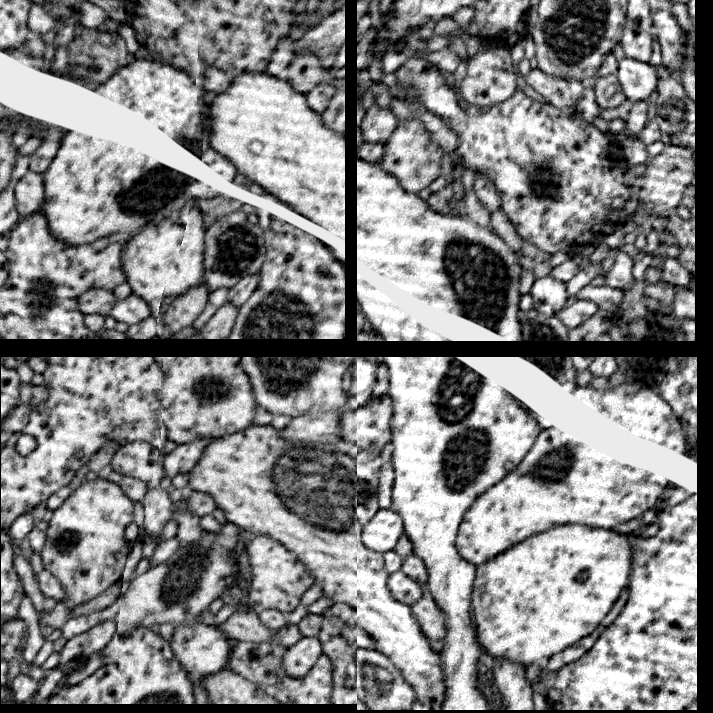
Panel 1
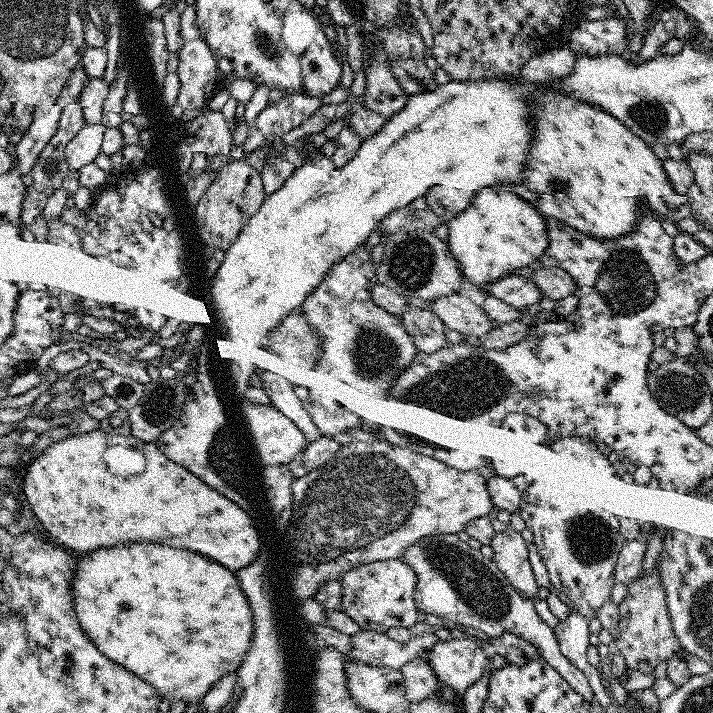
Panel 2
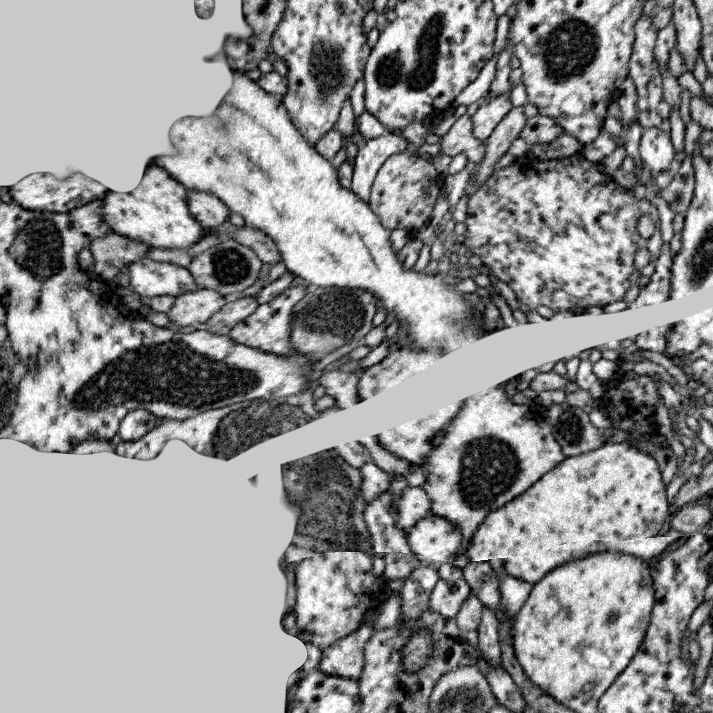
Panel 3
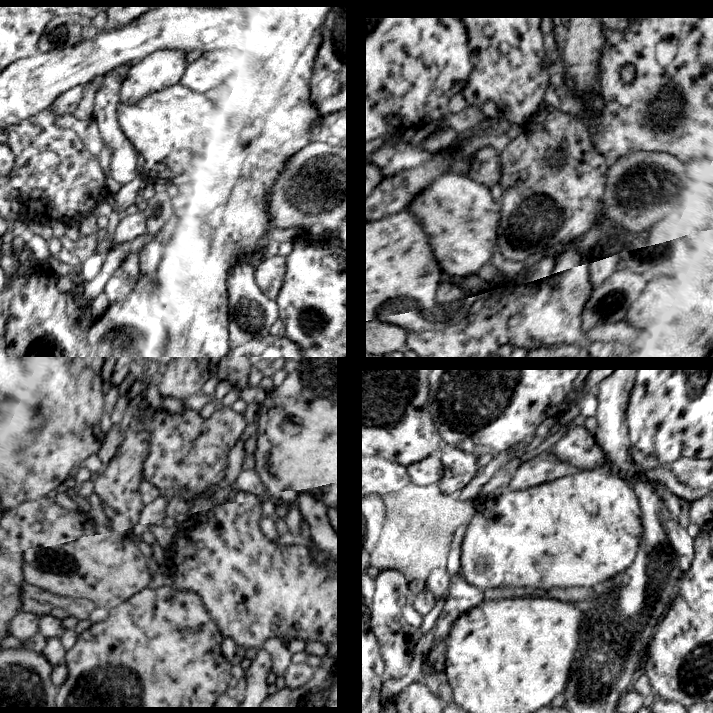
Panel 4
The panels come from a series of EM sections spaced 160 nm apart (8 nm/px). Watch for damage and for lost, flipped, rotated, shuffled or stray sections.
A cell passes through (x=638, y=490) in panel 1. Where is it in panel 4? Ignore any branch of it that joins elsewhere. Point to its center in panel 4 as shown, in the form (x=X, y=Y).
(x=588, y=524)

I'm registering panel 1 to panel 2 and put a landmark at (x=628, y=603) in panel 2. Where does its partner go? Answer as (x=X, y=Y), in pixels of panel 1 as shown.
(x=28, y=606)

